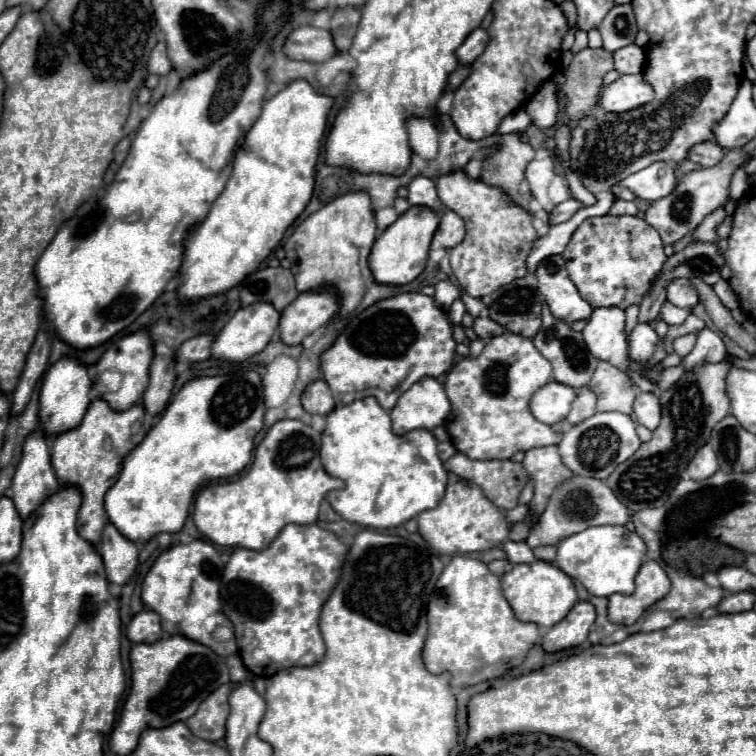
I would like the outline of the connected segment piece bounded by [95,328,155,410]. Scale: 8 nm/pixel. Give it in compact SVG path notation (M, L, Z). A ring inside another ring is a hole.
M141 328L141 330L133 332L133 334L127 334L127 336L123 336L123 338L119 338L117 342L113 342L113 344L107 348L107 352L105 352L105 354L101 356L101 360L95 364L95 374L101 374L101 372L105 372L105 370L117 370L117 372L121 372L121 376L123 376L119 390L109 392L107 396L103 396L103 398L111 404L111 408L115 408L115 410L125 410L125 408L129 408L131 404L141 402L141 396L145 394L145 388L147 388L147 384L149 384L149 368L151 368L153 356L155 356L155 352L153 352L153 340L151 340L151 334L149 334L147 328Z

